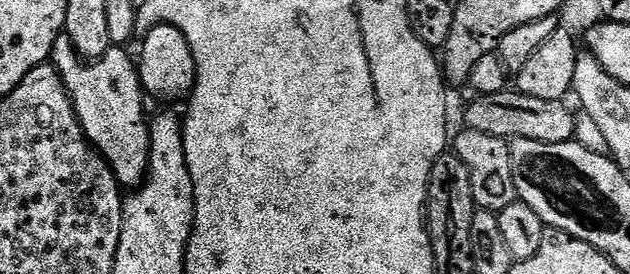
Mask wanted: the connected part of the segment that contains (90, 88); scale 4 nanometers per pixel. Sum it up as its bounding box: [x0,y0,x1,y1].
[50,37,149,189]

